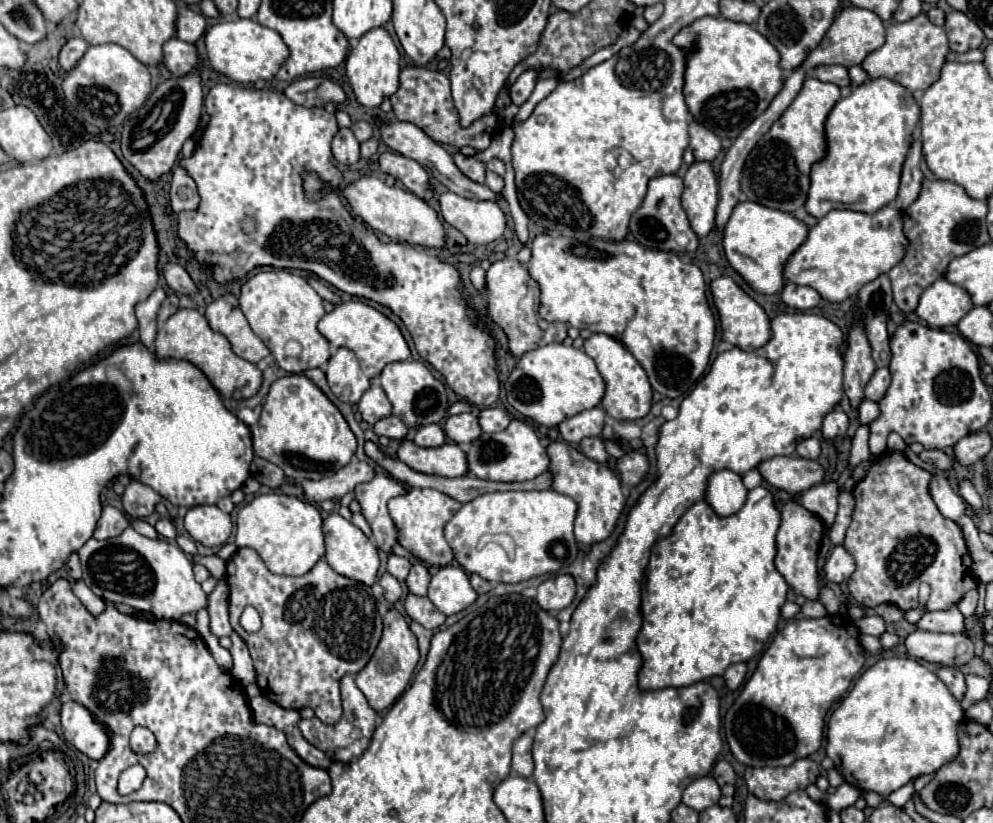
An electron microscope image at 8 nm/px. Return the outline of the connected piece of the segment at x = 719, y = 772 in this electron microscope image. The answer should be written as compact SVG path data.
M718 761L718 763L714 765L712 777L716 779L716 783L718 783L720 787L726 785L726 783L734 783L734 779L736 779L734 769L732 769L732 765L730 765L728 761Z

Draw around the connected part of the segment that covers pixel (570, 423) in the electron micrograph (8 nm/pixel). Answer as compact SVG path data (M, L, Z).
M594 407L562 421L558 425L558 431L564 441L578 445L586 437L598 437L602 433L604 419L606 419L606 413L600 407Z

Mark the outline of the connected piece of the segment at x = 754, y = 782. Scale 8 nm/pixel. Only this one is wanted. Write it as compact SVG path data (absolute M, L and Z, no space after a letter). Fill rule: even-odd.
M798 759L790 767L746 767L748 791L762 801L780 801L788 793L806 789L820 777L820 767L812 759Z

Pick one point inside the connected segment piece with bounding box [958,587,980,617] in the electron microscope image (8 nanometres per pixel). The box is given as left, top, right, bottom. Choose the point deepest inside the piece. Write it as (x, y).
(970, 600)

